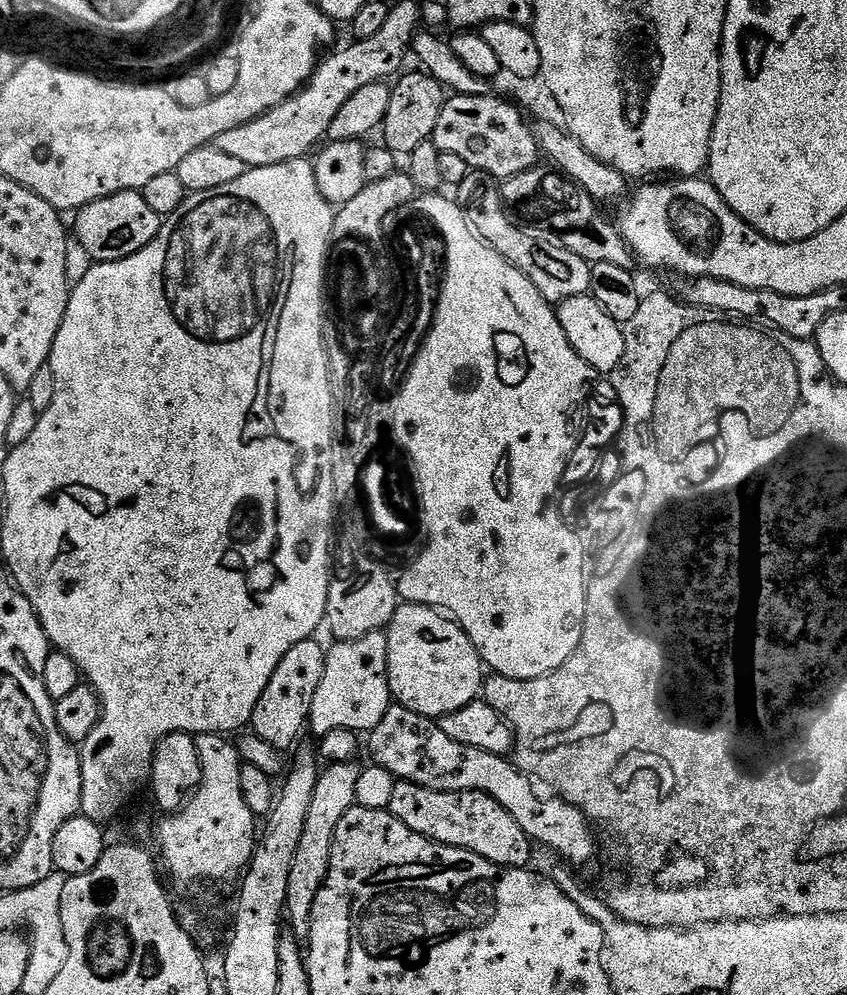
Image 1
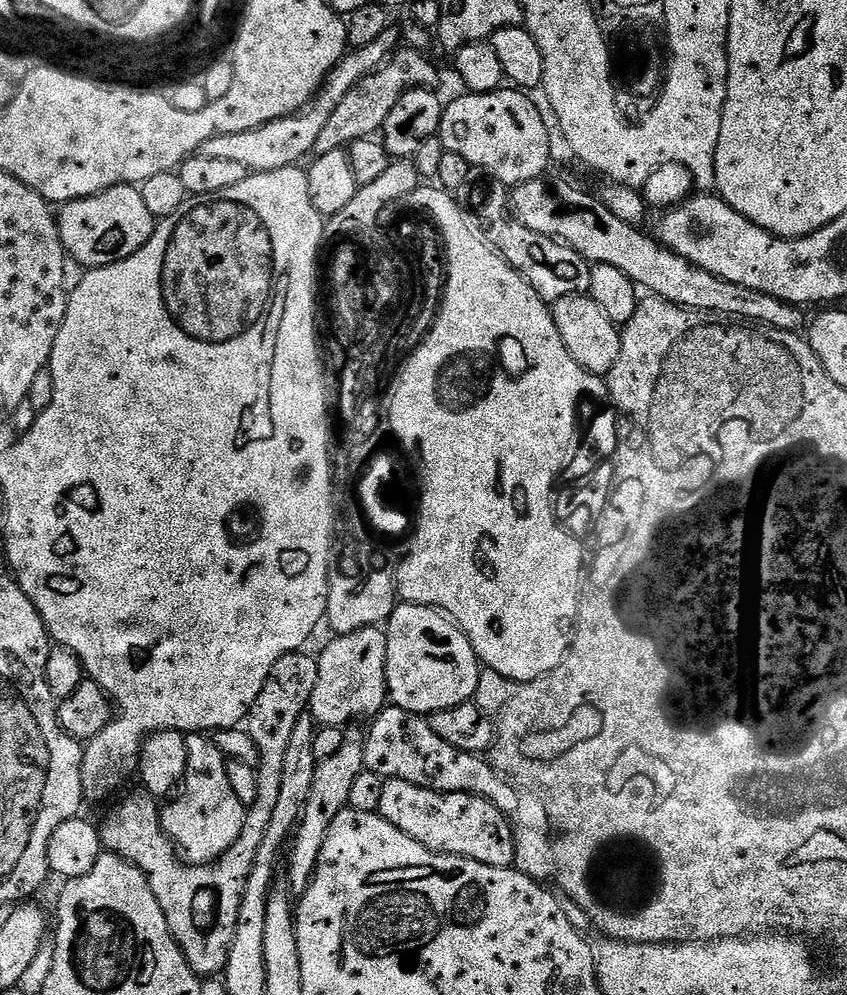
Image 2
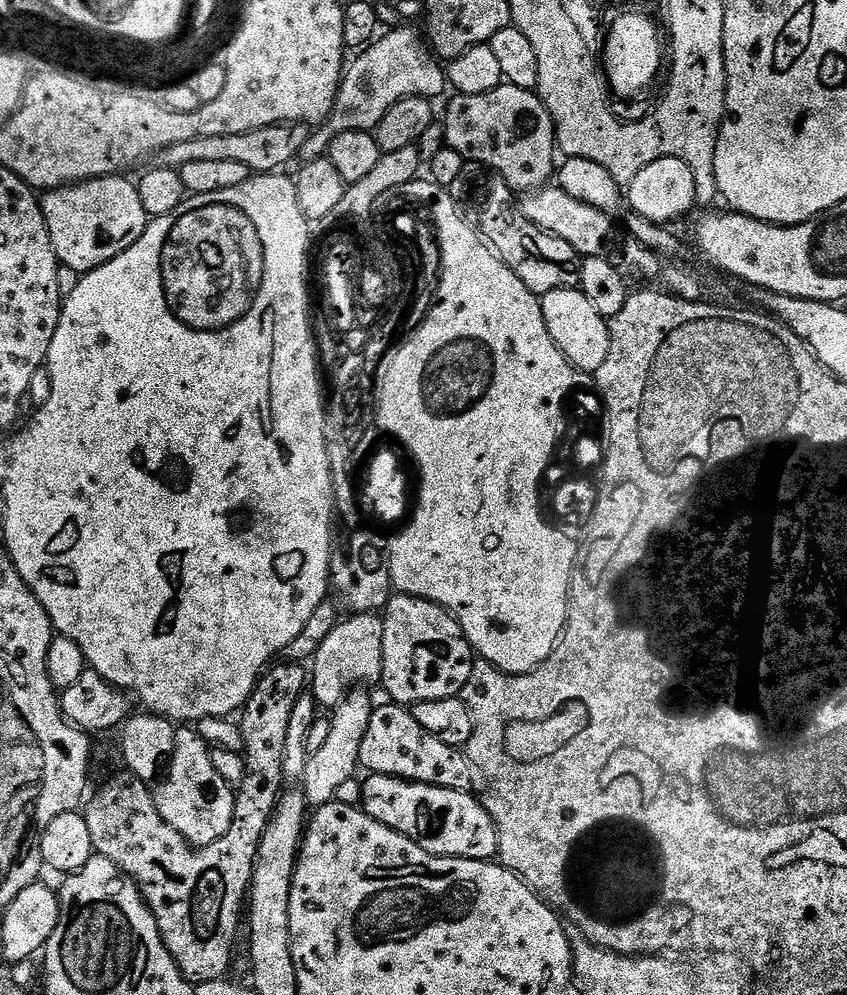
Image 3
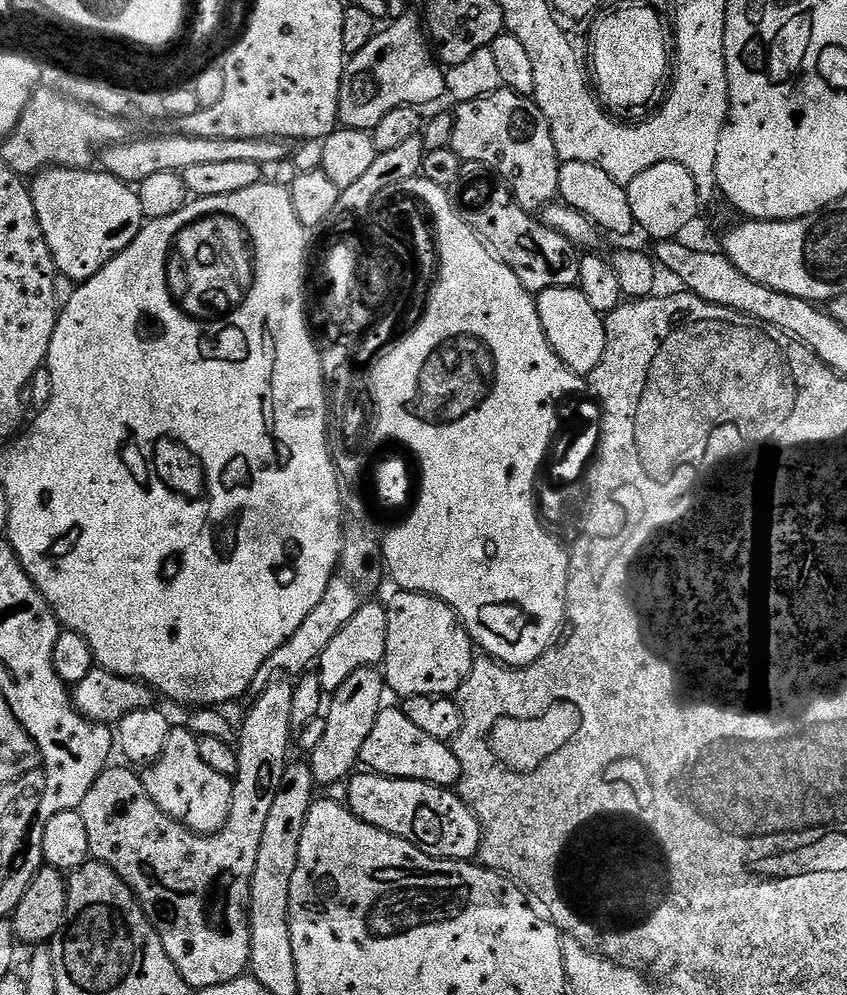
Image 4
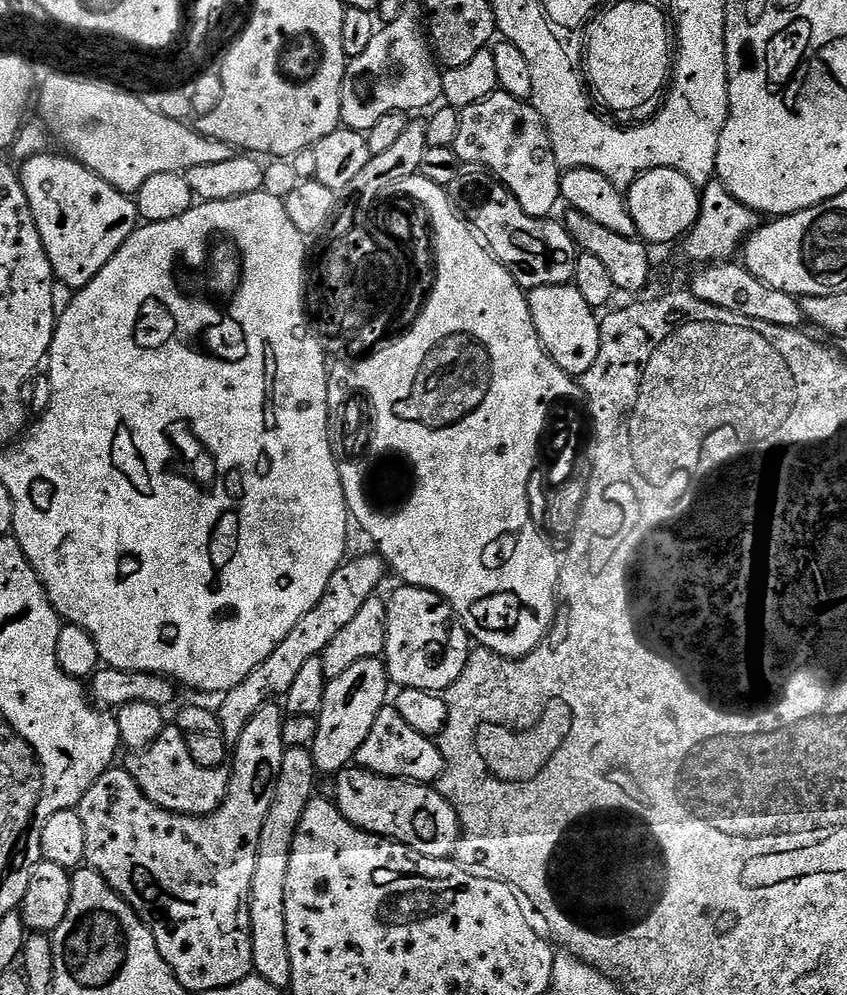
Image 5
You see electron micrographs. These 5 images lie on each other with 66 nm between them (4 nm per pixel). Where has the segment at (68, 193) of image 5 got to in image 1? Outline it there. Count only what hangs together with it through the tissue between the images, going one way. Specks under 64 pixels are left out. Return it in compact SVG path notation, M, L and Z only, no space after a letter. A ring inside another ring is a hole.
M119 192L98 202L90 202L75 213L74 219L75 243L86 246L86 254L90 254L92 261L102 264L138 254L138 250L154 242L162 223L161 216L146 206L146 198L140 192Z

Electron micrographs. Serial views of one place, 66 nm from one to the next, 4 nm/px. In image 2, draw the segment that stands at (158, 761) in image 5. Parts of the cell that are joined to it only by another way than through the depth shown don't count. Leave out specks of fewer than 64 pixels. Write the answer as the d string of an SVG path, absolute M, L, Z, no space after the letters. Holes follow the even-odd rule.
M204 734L189 735L186 739L186 750L188 769L182 788L183 791L188 791L188 796L175 797L170 806L165 805L161 809L160 820L164 832L171 837L187 863L215 863L241 836L247 809L230 785L228 760L222 750L218 750L215 739Z

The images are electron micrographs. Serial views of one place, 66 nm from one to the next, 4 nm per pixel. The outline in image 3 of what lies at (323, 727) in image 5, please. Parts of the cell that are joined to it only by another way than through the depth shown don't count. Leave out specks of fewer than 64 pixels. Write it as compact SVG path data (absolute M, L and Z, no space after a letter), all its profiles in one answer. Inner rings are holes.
M353 690L351 694L337 707L330 716L332 733L326 738L326 746L322 750L311 753L308 766L304 771L302 791L313 809L320 809L331 804L336 796L348 784L348 779L360 768L360 751L362 738L366 738L366 726L374 711L374 703L367 696L367 691Z

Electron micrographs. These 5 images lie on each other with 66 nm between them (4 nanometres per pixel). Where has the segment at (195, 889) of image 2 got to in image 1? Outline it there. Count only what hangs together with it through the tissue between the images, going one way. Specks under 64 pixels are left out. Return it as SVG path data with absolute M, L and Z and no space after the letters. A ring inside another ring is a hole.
M313 638L298 642L298 646L292 647L286 658L278 662L274 678L266 682L266 690L262 690L262 698L258 698L258 706L254 706L250 721L251 731L262 738L262 742L270 742L270 746L288 750L288 747L291 749L297 743L295 740L299 738L300 731L309 727L314 694L318 694L318 682L322 682L328 657L325 645L320 645L318 641Z

